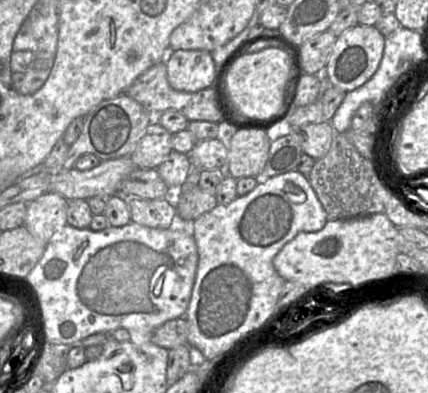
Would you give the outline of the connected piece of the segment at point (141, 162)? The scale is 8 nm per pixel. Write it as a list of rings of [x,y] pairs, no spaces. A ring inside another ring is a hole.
[[[154,120],[130,158],[139,169],[157,169],[172,152],[172,134]]]

